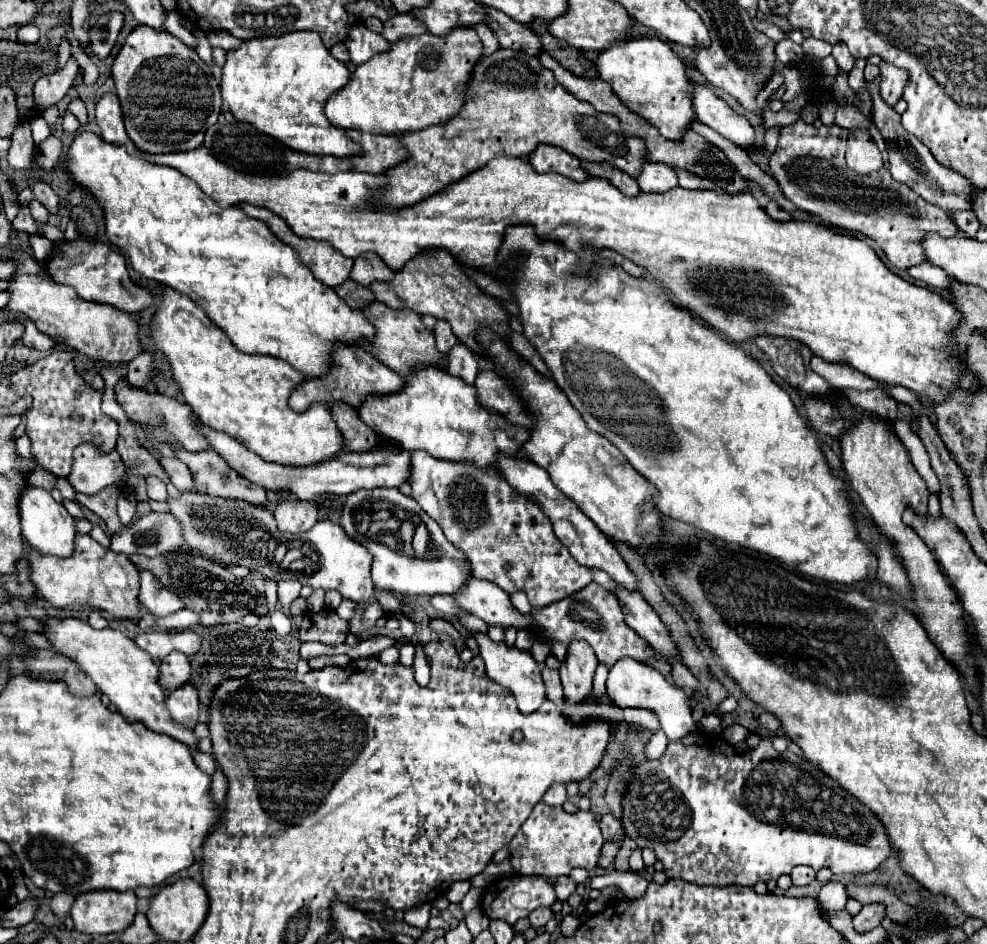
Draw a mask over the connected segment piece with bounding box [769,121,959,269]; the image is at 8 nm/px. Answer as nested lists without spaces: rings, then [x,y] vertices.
[[[797,121],[793,125],[781,127],[779,145],[769,161],[769,171],[777,179],[785,197],[811,215],[819,215],[823,221],[857,231],[873,239],[891,265],[899,269],[909,269],[925,261],[921,251],[921,235],[935,231],[939,235],[957,235],[957,227],[949,223],[949,217],[939,207],[929,205],[905,183],[893,181],[889,169],[881,169],[873,175],[857,175],[845,165],[845,143],[847,129],[843,127],[813,127]]]

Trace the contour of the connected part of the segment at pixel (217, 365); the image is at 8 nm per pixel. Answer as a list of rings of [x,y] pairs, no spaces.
[[[165,287],[161,293],[161,305],[151,319],[151,339],[155,349],[169,361],[173,371],[173,381],[179,385],[185,403],[197,411],[201,421],[215,431],[223,431],[235,437],[243,447],[261,455],[265,461],[275,461],[281,465],[313,465],[329,459],[343,447],[341,433],[331,419],[329,407],[311,405],[305,413],[295,413],[289,409],[287,399],[295,383],[303,381],[303,375],[297,373],[289,363],[269,357],[269,355],[245,355],[233,347],[223,331],[209,321],[209,317],[185,295]]]

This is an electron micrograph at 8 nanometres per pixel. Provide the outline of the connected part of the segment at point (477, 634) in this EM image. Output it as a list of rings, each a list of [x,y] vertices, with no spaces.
[[[473,631],[471,633],[473,639],[479,645],[479,655],[485,661],[487,667],[487,675],[497,681],[501,687],[513,691],[513,695],[517,697],[517,707],[521,711],[537,711],[539,705],[545,699],[545,687],[543,687],[543,679],[541,679],[541,669],[537,665],[537,661],[533,659],[533,655],[529,651],[521,651],[517,647],[509,647],[505,641],[491,641],[487,633],[481,631]]]

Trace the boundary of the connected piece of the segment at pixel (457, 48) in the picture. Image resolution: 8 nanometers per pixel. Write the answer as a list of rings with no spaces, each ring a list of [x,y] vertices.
[[[455,27],[443,37],[429,33],[403,37],[391,43],[387,51],[357,65],[349,83],[325,101],[323,113],[341,129],[379,135],[419,131],[443,123],[461,109],[463,87],[481,55],[481,41],[471,27]]]

